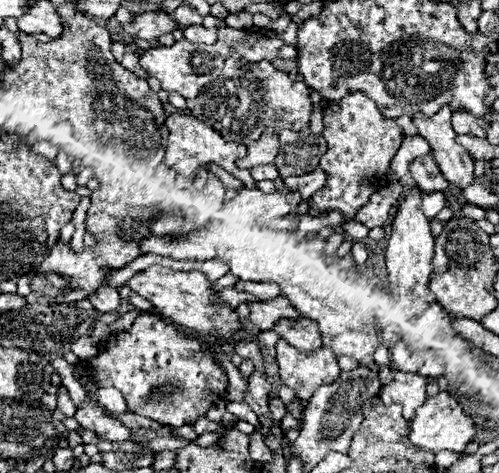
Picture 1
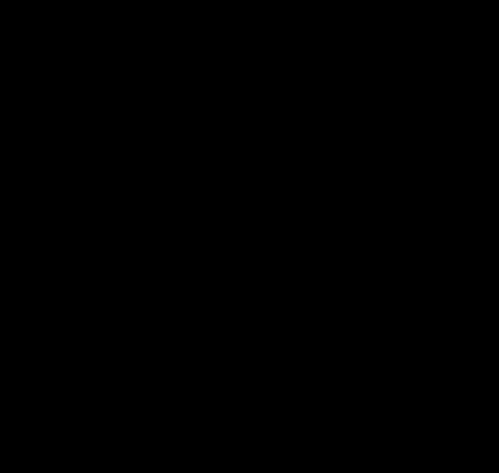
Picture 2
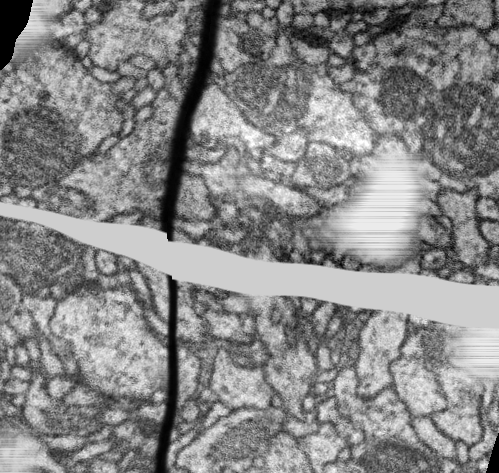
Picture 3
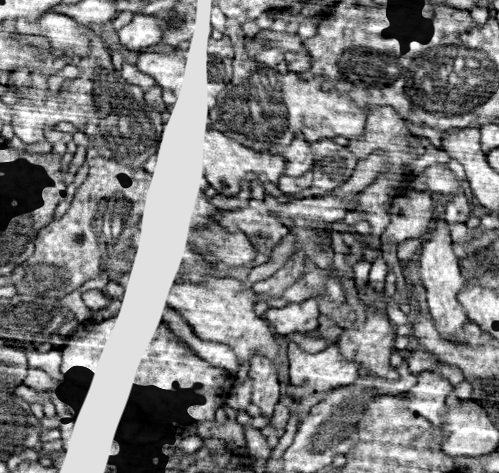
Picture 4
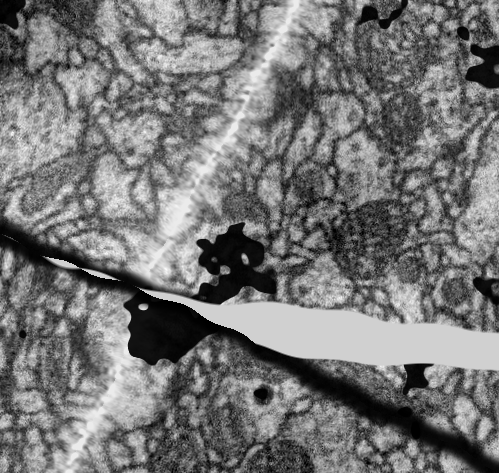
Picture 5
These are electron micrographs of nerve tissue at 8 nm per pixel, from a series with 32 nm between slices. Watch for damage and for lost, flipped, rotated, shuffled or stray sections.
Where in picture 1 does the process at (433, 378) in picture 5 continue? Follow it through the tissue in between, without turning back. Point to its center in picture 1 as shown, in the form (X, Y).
(147, 26)

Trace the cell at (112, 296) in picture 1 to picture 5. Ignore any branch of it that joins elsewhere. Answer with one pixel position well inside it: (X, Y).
(198, 382)

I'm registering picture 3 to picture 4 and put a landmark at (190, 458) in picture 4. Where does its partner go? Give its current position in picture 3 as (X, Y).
(111, 431)

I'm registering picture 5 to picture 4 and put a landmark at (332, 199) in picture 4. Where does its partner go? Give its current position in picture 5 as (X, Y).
(276, 191)

